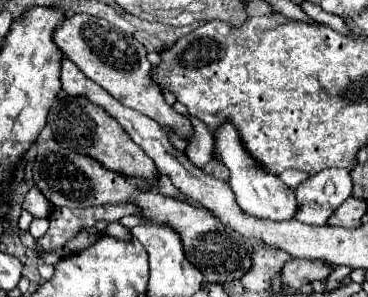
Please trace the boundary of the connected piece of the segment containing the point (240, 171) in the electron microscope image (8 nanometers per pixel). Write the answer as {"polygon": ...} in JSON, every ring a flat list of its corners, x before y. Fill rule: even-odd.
{"polygon":[[226,120,216,128,214,150,216,150,216,156,220,158,220,162,230,170,228,184,230,184,240,208,246,214,262,216,262,218,270,218,270,220,290,220,294,216,294,212,298,208,294,192,276,174,264,172,264,168,258,164,258,160,254,160,246,152,246,146,242,144,238,130,234,130,232,120]]}

